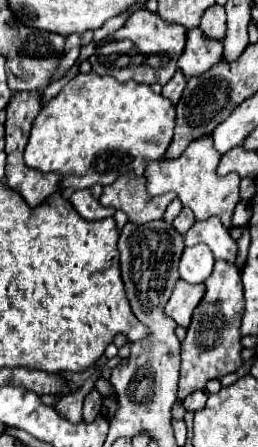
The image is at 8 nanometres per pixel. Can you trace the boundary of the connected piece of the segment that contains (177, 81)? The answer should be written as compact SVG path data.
M176 70L176 74L170 78L170 82L162 88L162 96L166 96L172 104L176 104L182 96L184 86L186 86L186 78L184 78L182 70Z

